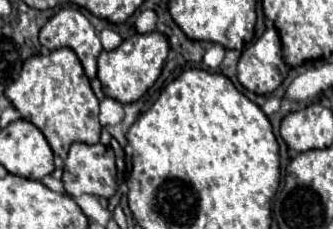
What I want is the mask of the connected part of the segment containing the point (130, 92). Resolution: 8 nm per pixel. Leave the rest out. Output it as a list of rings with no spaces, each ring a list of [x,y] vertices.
[[[150,32],[150,34],[134,34],[126,38],[116,50],[102,50],[98,56],[98,78],[102,82],[104,94],[128,104],[136,102],[160,76],[164,60],[168,56],[168,38],[160,32]]]

